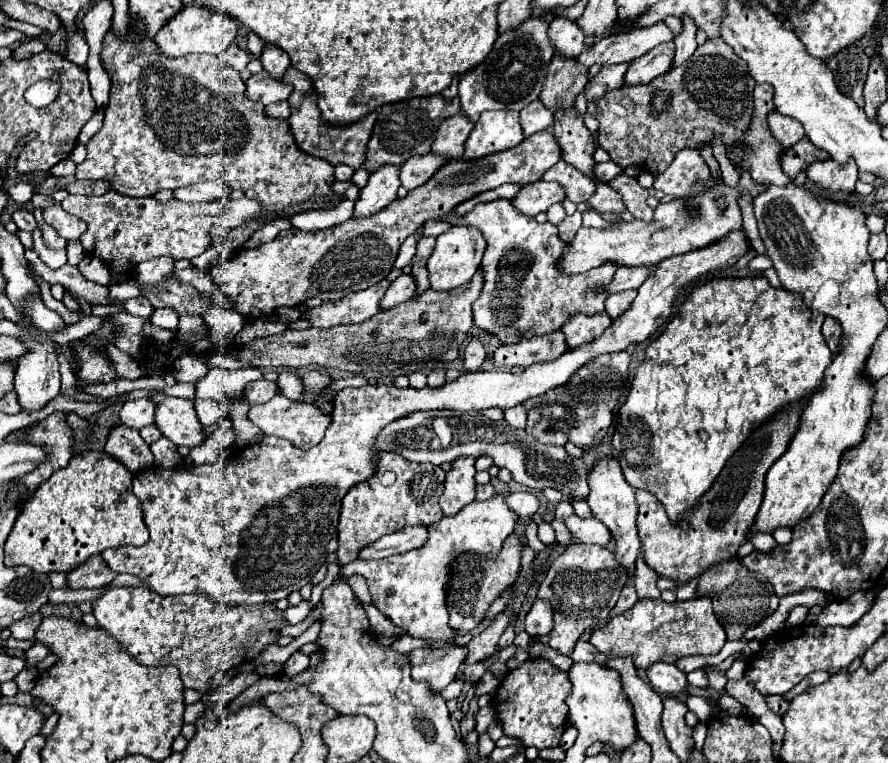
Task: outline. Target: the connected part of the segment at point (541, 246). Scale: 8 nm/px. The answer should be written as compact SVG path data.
M510 199L478 203L470 215L448 215L442 219L452 225L472 225L484 233L488 243L480 265L484 287L472 307L474 325L496 335L502 345L552 333L576 313L604 313L606 295L598 293L596 287L610 283L618 265L604 263L582 275L560 273L556 261L566 243L558 239L556 227L550 223L538 223L534 217L524 217Z

